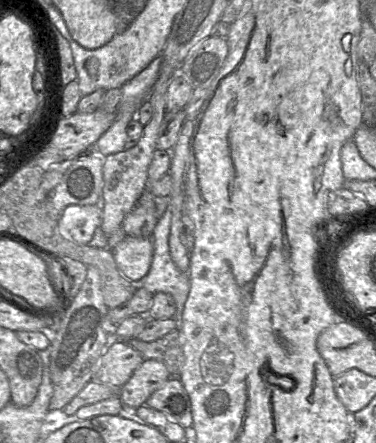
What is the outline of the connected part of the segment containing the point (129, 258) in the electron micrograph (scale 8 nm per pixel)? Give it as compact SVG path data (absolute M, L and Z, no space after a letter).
M126 236L112 254L121 274L131 283L139 284L151 267L152 239Z

